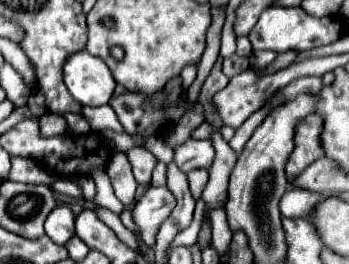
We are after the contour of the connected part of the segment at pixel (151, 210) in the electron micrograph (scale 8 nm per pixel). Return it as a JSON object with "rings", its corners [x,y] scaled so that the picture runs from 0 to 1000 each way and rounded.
{"rings":[[[427,708],[415,739],[381,784],[381,830],[404,875],[404,913],[421,936],[444,928],[456,852],[490,814],[501,784],[501,739],[479,708]]]}

